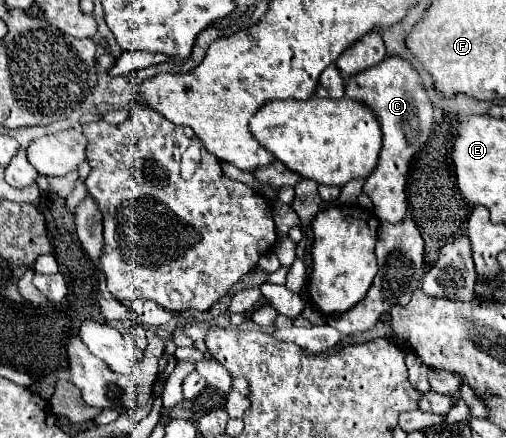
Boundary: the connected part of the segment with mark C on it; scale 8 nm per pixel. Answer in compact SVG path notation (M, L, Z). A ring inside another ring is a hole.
M387 56L379 66L363 70L345 82L345 96L351 100L365 102L377 112L383 130L383 148L379 154L379 164L373 174L367 176L363 184L363 194L367 194L375 206L375 214L387 222L399 222L407 212L405 182L411 158L429 140L433 128L433 104L427 90L419 78L419 72L401 56Z

